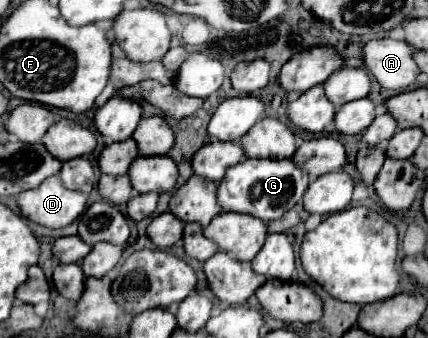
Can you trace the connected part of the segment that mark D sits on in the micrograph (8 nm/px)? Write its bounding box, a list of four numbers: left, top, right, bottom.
[17,175,87,227]

